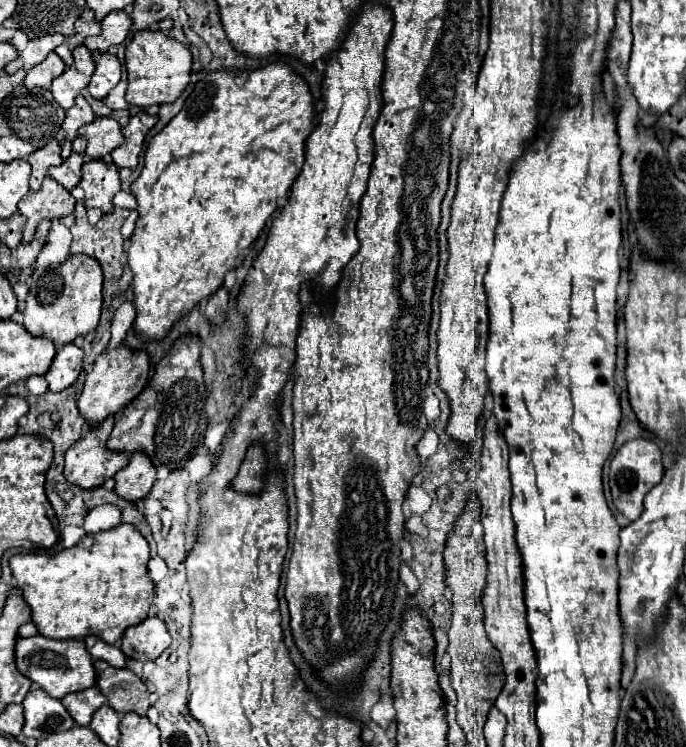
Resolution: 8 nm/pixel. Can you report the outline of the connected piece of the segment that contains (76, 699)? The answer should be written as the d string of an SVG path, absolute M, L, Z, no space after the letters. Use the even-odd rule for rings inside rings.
M98 687L84 689L80 693L70 693L62 699L62 705L68 709L72 719L84 727L90 723L94 711L98 711L104 703L106 703L106 699Z

